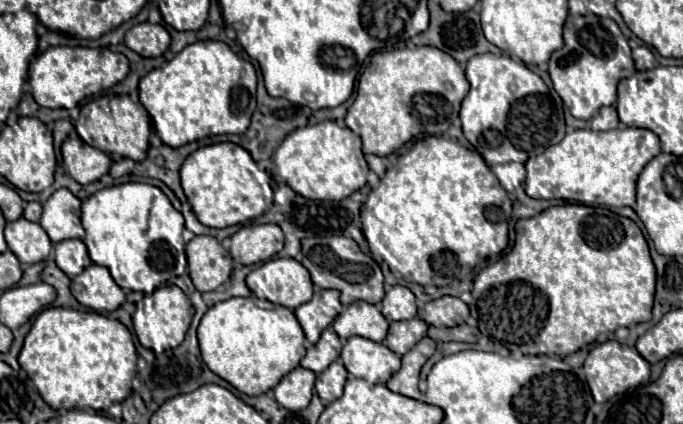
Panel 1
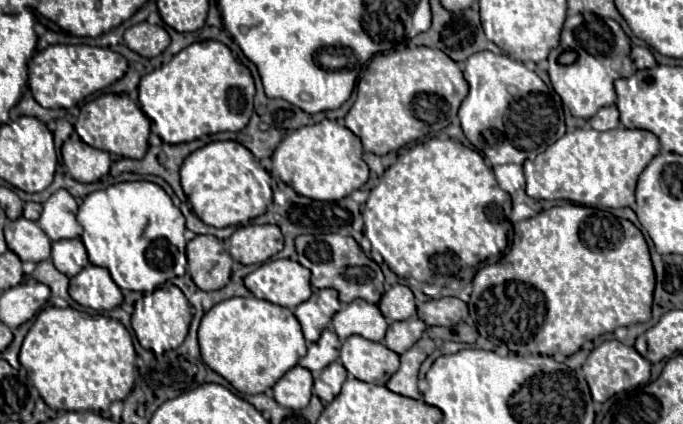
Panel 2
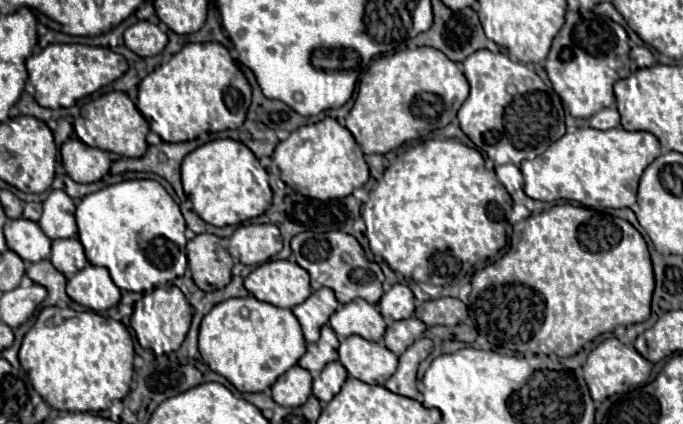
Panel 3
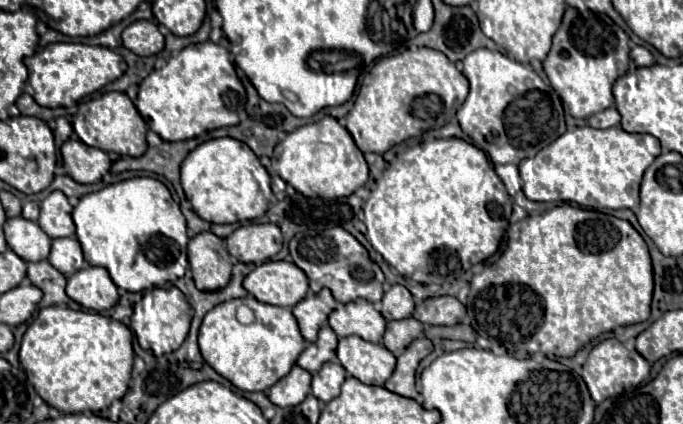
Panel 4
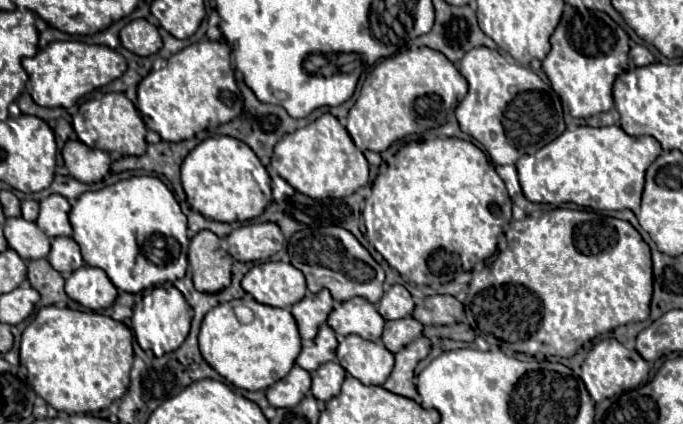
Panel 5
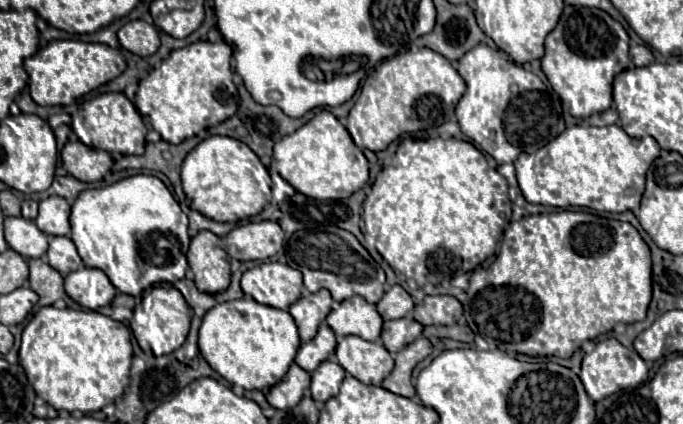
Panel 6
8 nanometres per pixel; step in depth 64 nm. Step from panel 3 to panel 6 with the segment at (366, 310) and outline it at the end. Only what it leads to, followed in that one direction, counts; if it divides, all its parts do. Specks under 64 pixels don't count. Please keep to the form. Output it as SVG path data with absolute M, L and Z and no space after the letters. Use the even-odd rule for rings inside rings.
M352 296L334 304L326 322L336 336L354 334L364 340L376 340L382 332L382 318L378 316L376 306L362 300L362 296Z

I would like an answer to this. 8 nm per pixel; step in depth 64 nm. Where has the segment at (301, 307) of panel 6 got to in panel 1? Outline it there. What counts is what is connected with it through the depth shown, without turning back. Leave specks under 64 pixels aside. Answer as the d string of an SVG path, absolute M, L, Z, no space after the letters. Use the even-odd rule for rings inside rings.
M316 290L310 302L294 310L306 338L312 344L318 342L318 336L322 334L322 330L330 326L330 322L342 312L344 306L340 304L338 296L340 296L338 290Z

